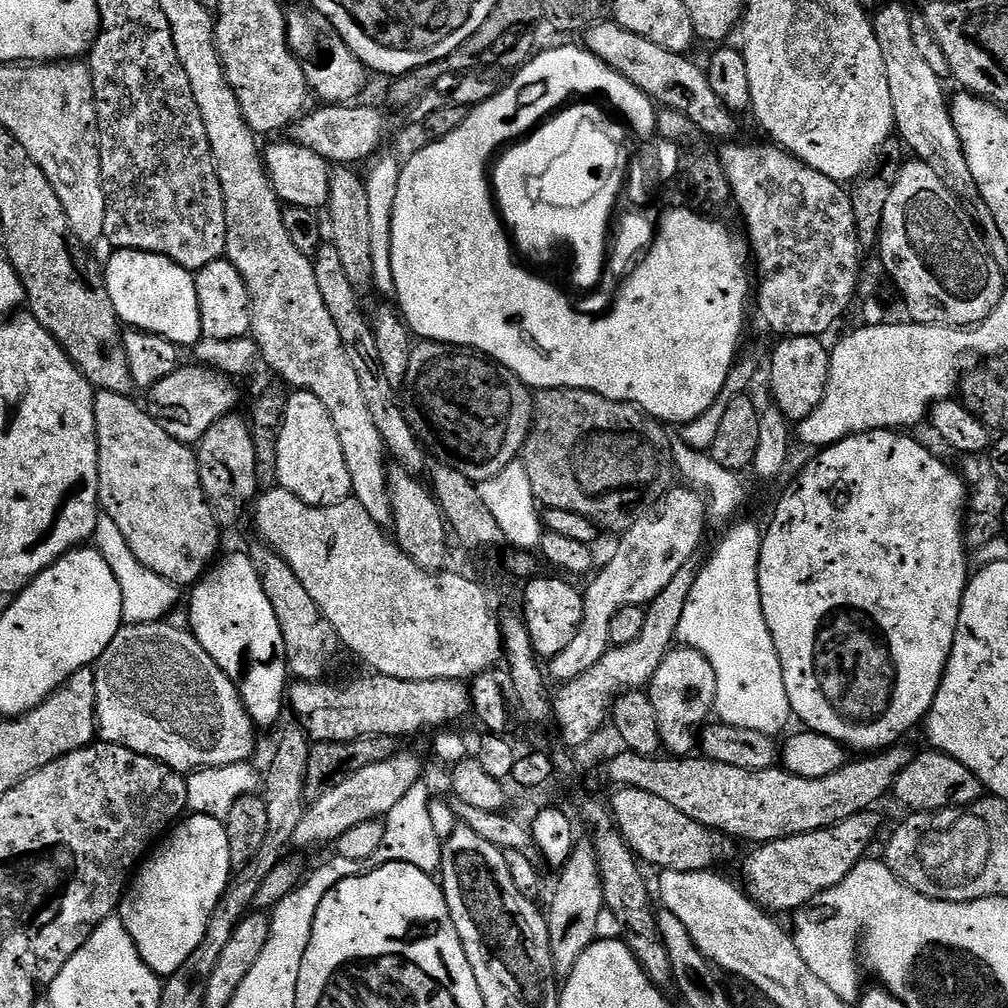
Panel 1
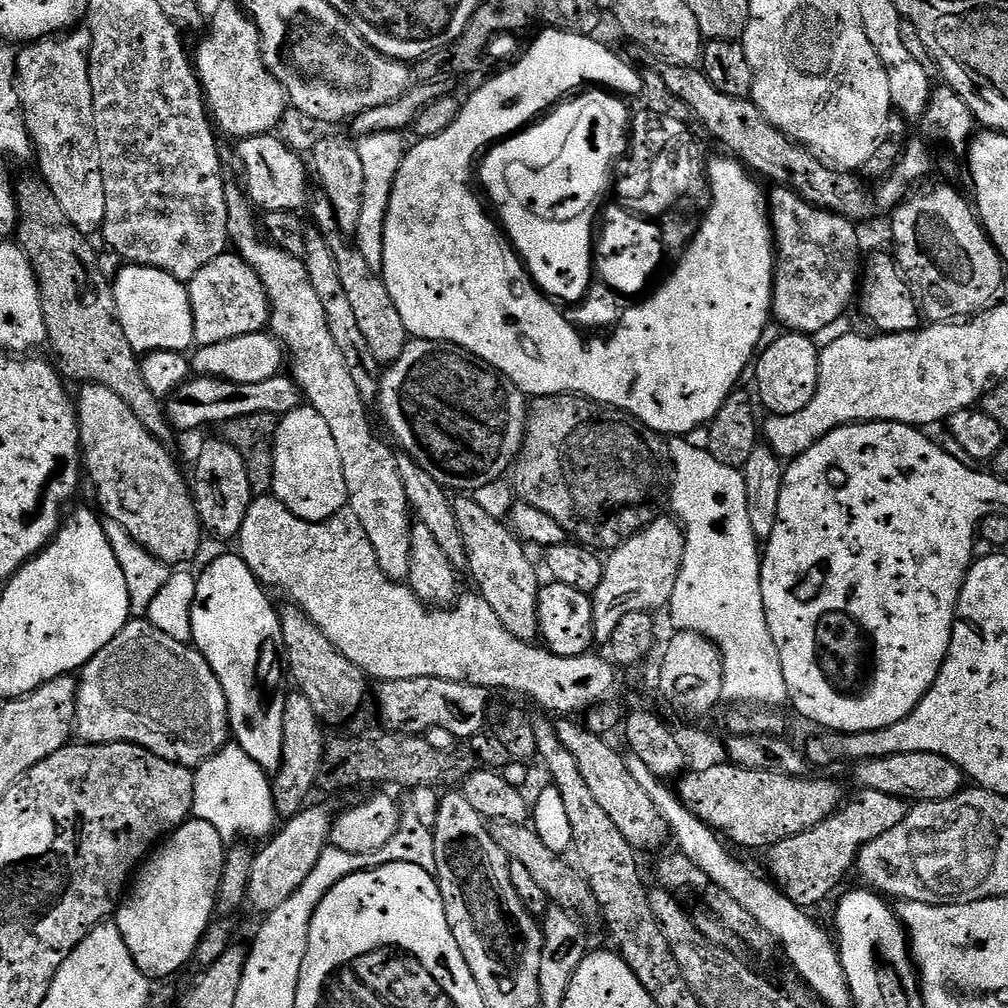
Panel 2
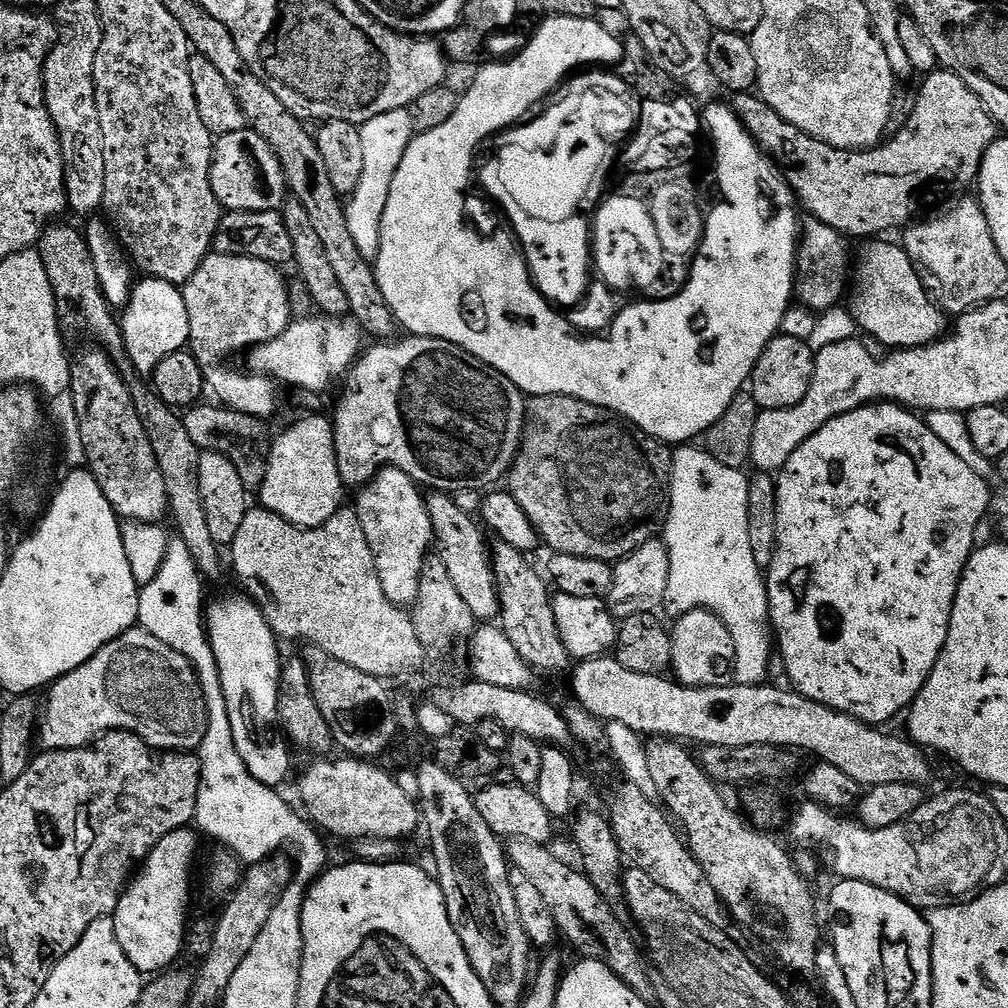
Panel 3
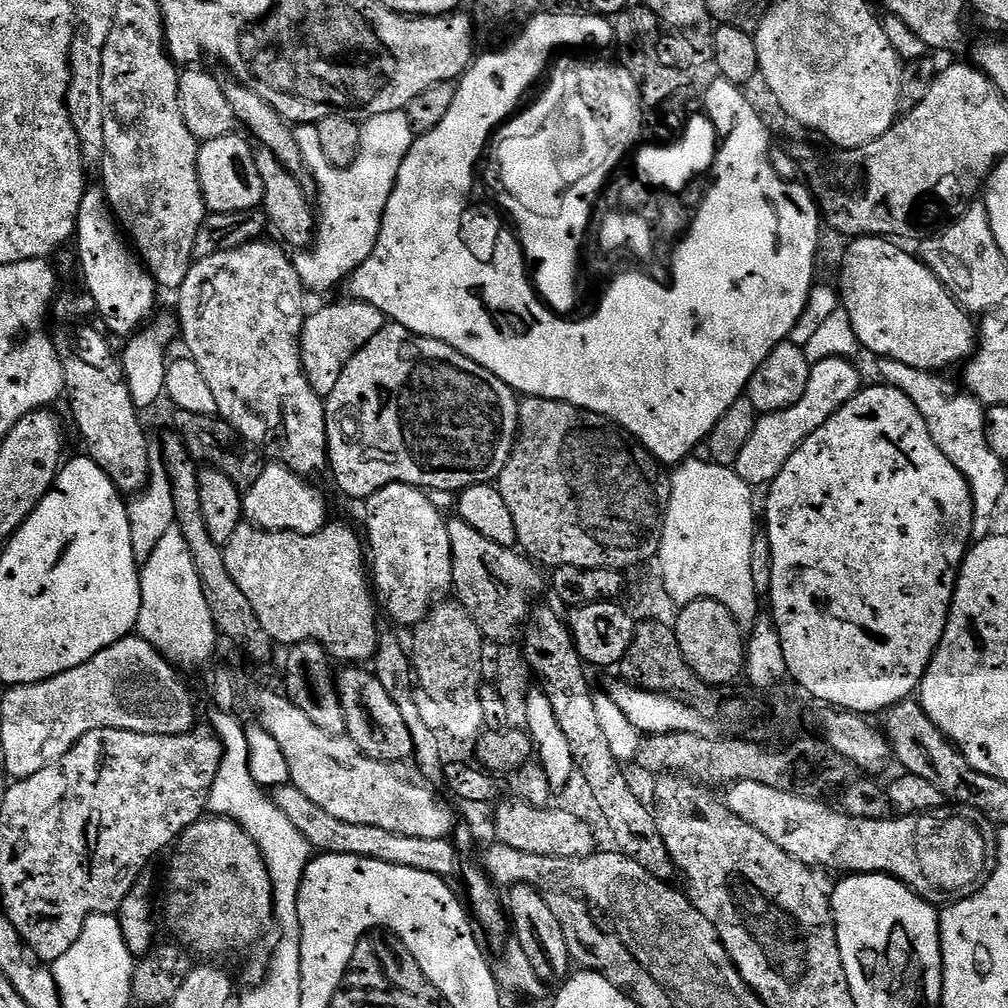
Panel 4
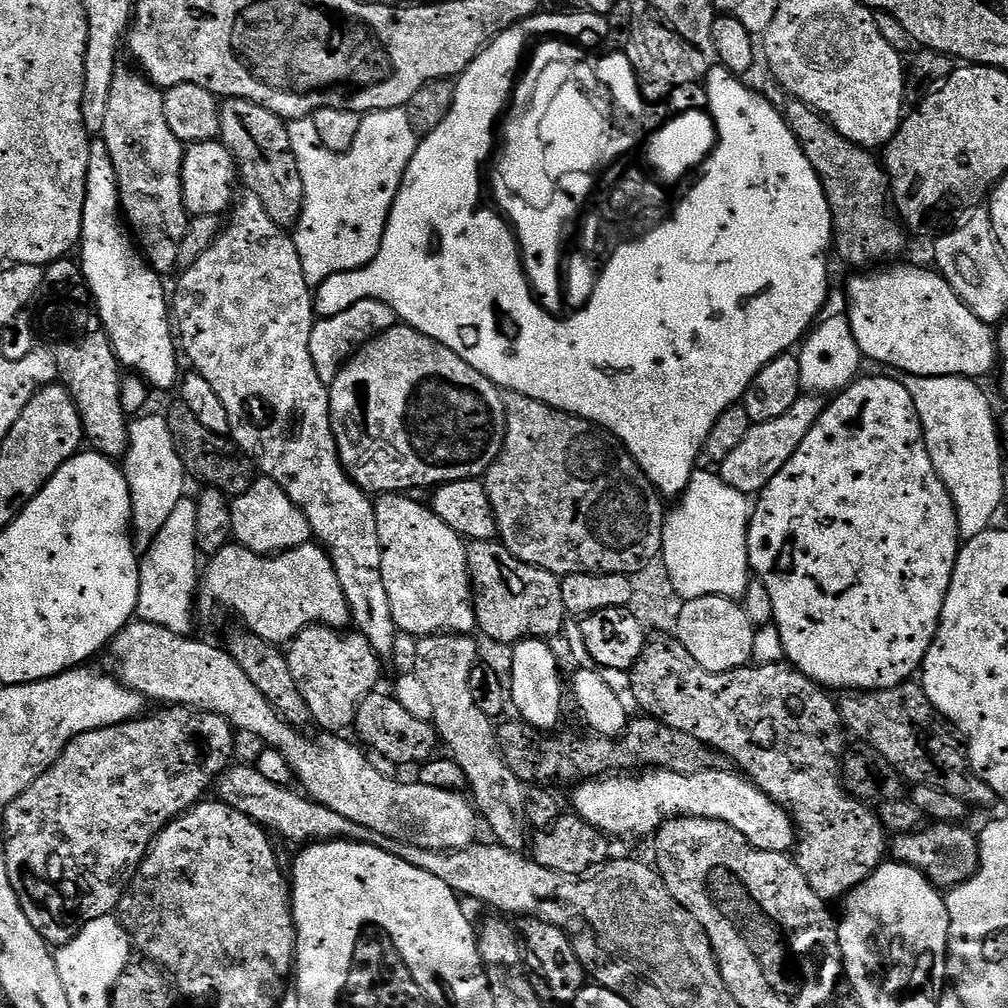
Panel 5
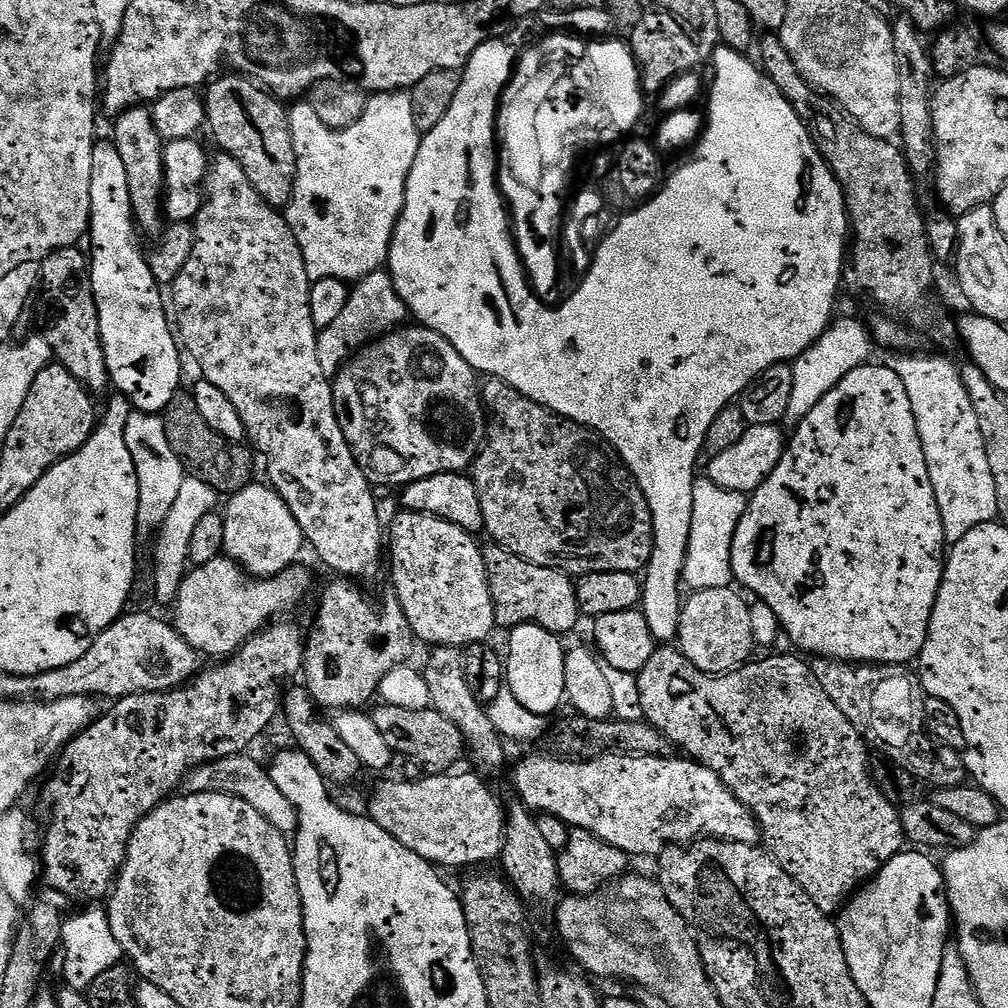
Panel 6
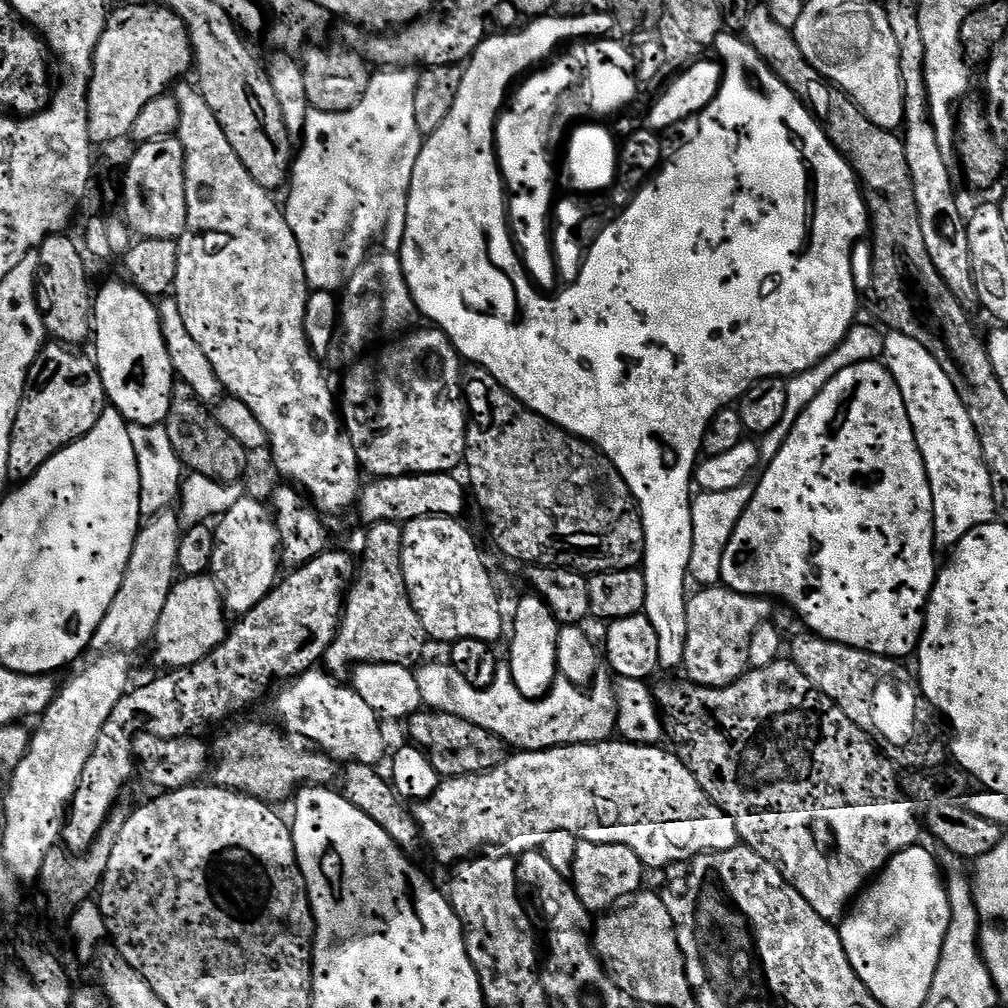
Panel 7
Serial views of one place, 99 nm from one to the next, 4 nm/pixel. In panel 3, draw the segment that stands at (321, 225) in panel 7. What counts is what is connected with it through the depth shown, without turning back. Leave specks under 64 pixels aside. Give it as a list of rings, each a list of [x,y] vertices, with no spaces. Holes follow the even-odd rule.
[[[407,108],[378,114],[378,118],[370,118],[370,122],[359,125],[359,130],[362,134],[362,182],[358,182],[351,196],[347,197],[344,214],[355,245],[358,246],[358,250],[362,250],[365,258],[372,262],[380,253],[380,227],[382,226],[382,214],[386,210],[386,198],[390,198],[390,182],[394,182],[394,174],[398,174],[398,162],[402,162],[402,154],[406,154],[414,133]]]

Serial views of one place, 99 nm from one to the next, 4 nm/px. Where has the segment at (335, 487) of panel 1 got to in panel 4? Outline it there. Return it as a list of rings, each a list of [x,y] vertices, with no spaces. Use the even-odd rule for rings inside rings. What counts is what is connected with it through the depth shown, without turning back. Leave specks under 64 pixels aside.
[[[265,463],[258,482],[243,493],[244,520],[265,532],[297,532],[309,536],[322,530],[329,519],[328,508],[308,484],[311,483],[305,477],[297,476],[282,464]]]

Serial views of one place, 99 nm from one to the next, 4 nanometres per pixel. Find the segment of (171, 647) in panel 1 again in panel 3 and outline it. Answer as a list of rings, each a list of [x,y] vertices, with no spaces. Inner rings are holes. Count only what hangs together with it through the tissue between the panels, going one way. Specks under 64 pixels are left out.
[[[133,626],[128,631],[123,632],[118,638],[114,638],[106,646],[102,646],[102,650],[98,650],[98,654],[94,658],[90,658],[82,666],[78,666],[70,674],[66,674],[55,684],[47,689],[48,701],[42,704],[42,715],[38,720],[38,744],[41,749],[58,752],[66,748],[82,748],[97,739],[101,734],[106,732],[132,732],[138,738],[142,738],[154,750],[167,750],[170,752],[186,752],[191,753],[193,750],[199,749],[202,738],[206,738],[206,726],[208,725],[208,707],[206,706],[206,698],[204,697],[200,680],[196,676],[196,668],[186,658],[182,658],[182,654],[178,654],[178,650],[170,650],[170,646],[166,646],[166,642],[158,642],[158,638],[154,638],[154,634],[150,634],[139,626]]]

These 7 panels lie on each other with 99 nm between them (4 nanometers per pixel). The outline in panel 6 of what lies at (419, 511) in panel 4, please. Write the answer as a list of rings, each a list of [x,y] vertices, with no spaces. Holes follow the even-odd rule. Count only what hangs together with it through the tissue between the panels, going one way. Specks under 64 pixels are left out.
[[[401,511],[400,516],[396,516],[392,520],[392,540],[387,541],[386,548],[390,553],[392,551],[392,588],[391,591],[398,598],[398,602],[402,606],[402,610],[406,614],[406,620],[410,622],[413,637],[417,641],[425,640],[428,646],[439,646],[442,648],[459,648],[461,650],[470,644],[483,644],[489,638],[488,635],[492,631],[497,631],[498,625],[496,615],[494,614],[494,602],[490,594],[490,586],[488,585],[488,575],[486,574],[486,566],[484,565],[484,553],[481,545],[476,545],[477,537],[473,533],[462,530],[458,526],[454,526],[449,520],[442,518],[434,518],[428,516],[425,512],[406,512]]]

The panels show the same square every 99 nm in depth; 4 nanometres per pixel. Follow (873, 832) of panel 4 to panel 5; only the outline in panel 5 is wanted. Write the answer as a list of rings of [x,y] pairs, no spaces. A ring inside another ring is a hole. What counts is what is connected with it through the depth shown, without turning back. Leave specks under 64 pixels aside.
[[[653,768],[639,774],[609,774],[577,783],[572,796],[572,804],[576,807],[573,809],[581,820],[590,822],[590,826],[612,838],[651,837],[671,817],[697,816],[734,826],[734,830],[758,850],[791,853],[798,839],[798,829],[787,808],[776,804],[751,780],[728,771],[674,774],[670,770]],[[932,822],[928,826],[929,828],[924,826],[915,832],[899,833],[890,844],[891,859],[914,866],[931,884],[941,890],[957,888],[981,867],[982,857],[977,833],[964,828],[968,826],[960,822],[954,824]]]

